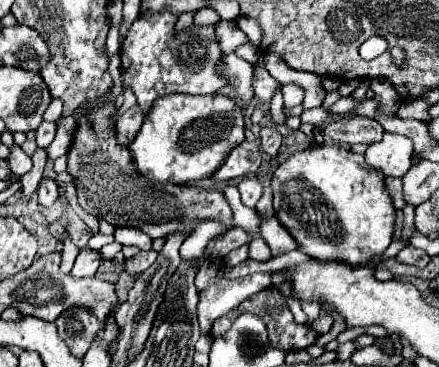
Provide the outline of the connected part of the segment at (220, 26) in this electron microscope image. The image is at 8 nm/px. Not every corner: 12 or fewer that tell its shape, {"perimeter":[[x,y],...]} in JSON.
{"perimeter":[[217,22],[215,36],[223,52],[247,42],[237,22]]}

